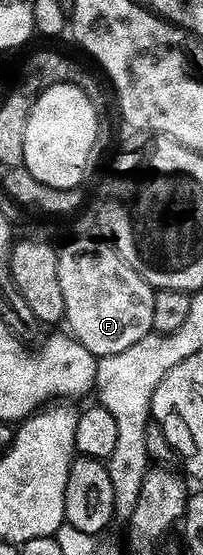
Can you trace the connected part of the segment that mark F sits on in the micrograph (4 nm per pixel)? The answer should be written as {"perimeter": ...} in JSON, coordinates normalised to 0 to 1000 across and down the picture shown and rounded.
{"perimeter":[[[517,432],[345,434],[286,449],[286,494],[296,524],[315,530],[320,584],[345,584],[340,598],[365,613],[463,638],[468,645],[571,640],[611,625],[650,625],[709,604],[749,596],[749,546],[764,523],[562,450],[562,443]]]}

